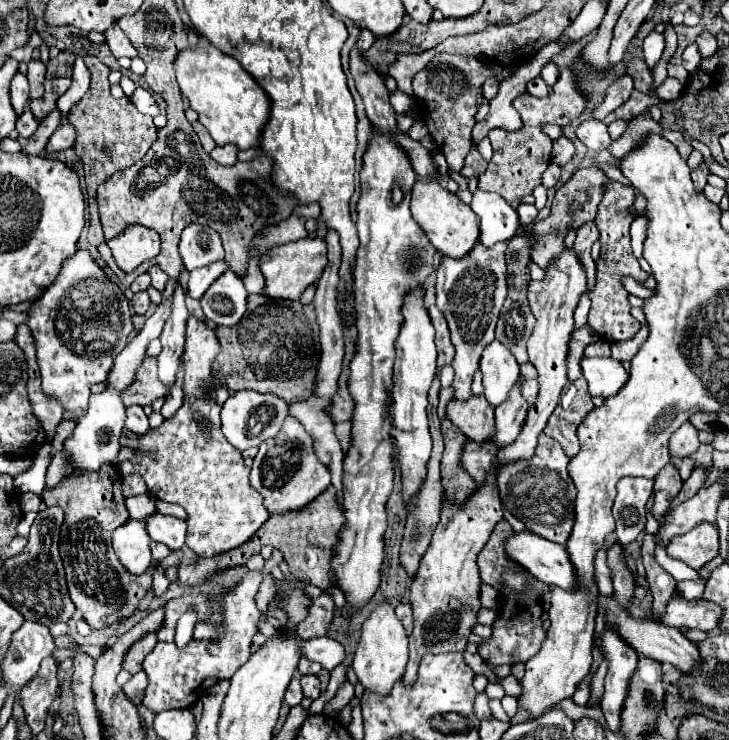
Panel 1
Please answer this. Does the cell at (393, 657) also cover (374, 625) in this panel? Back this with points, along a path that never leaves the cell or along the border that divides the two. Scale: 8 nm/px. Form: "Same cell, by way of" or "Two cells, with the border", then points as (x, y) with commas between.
Same cell, by way of (384, 641)

